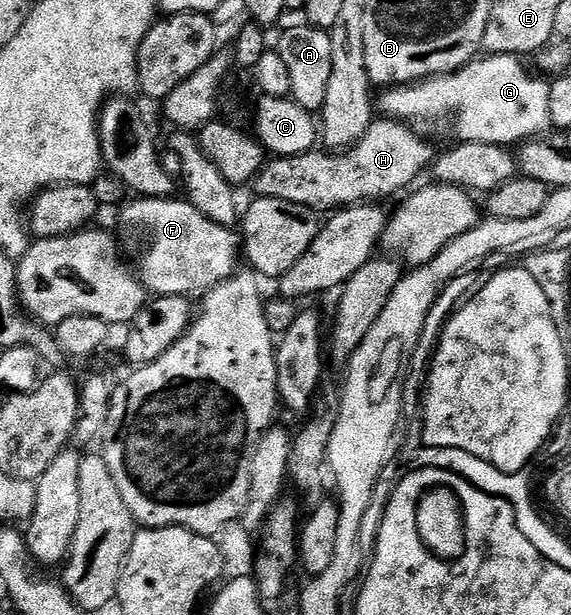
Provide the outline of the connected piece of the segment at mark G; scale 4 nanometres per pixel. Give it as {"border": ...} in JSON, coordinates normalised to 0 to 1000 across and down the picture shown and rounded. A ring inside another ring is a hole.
{"border":[[[904,88],[839,91],[792,120],[767,120],[716,140],[685,140],[667,148],[660,177],[692,198],[708,198],[734,215],[795,198],[802,231],[869,234],[888,241],[949,220],[965,210],[960,189],[963,133],[940,119],[926,120]]]}

